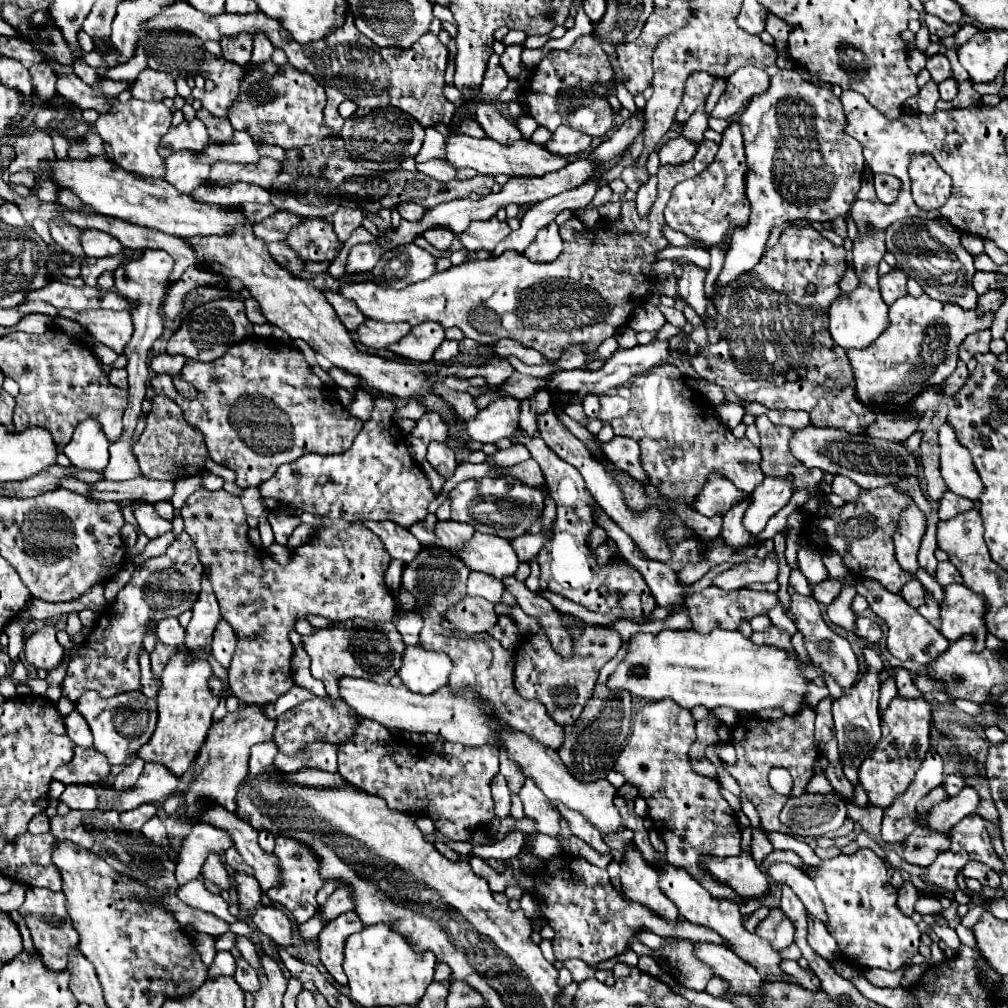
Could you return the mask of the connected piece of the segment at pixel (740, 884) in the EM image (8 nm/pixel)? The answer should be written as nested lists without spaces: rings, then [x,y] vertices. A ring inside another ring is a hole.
[[[743,851],[739,857],[727,857],[721,861],[707,859],[703,869],[707,869],[719,881],[729,883],[731,889],[743,899],[759,899],[761,893],[767,891],[767,877],[757,867],[751,851]]]

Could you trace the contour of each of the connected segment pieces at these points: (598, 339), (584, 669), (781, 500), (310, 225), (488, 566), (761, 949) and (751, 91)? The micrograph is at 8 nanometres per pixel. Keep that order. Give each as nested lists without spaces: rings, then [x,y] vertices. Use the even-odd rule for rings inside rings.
[[[623,199],[621,203],[623,203],[623,207],[621,207],[621,217],[619,217],[617,221],[605,219],[605,231],[593,231],[593,229],[589,229],[589,227],[587,227],[581,219],[577,219],[577,217],[571,217],[567,223],[563,223],[563,225],[561,225],[561,239],[563,239],[563,243],[565,243],[565,249],[563,249],[561,257],[559,257],[557,261],[553,261],[553,263],[533,263],[533,261],[527,259],[523,253],[505,251],[505,253],[499,255],[499,257],[491,257],[491,259],[485,259],[485,261],[481,261],[481,259],[469,259],[469,261],[465,261],[465,263],[461,263],[461,265],[449,267],[447,271],[437,271],[433,277],[429,277],[429,279],[425,279],[425,281],[419,281],[419,283],[413,283],[413,285],[407,285],[407,287],[403,287],[403,289],[399,289],[399,291],[397,291],[397,289],[391,289],[391,287],[379,287],[375,281],[369,279],[369,281],[361,281],[361,283],[341,283],[341,291],[339,291],[339,293],[341,293],[345,299],[353,301],[353,303],[359,307],[359,311],[361,311],[367,319],[373,319],[373,321],[407,321],[409,325],[419,325],[419,323],[423,323],[423,321],[439,321],[439,323],[443,323],[443,327],[459,327],[459,329],[465,333],[465,337],[475,339],[475,341],[481,341],[483,345],[489,345],[491,341],[499,341],[499,339],[503,339],[503,337],[515,339],[515,341],[519,341],[519,343],[525,345],[525,347],[537,349],[537,351],[543,353],[547,359],[559,359],[559,353],[563,353],[563,349],[569,347],[569,345],[583,345],[583,351],[585,351],[585,355],[587,355],[589,361],[591,361],[593,355],[595,355],[595,351],[597,351],[597,347],[599,347],[607,337],[617,335],[617,331],[623,329],[623,327],[629,323],[629,317],[633,315],[633,311],[645,301],[645,297],[649,295],[649,285],[651,285],[651,277],[653,277],[653,275],[651,275],[651,273],[653,273],[653,265],[659,261],[659,259],[657,259],[657,253],[661,253],[661,251],[669,245],[669,241],[667,241],[665,235],[663,235],[663,227],[665,227],[663,211],[657,211],[657,207],[653,205],[647,217],[639,217],[635,201]]]
[[[571,621],[571,631],[575,631],[575,659],[571,661],[563,661],[563,657],[553,653],[551,643],[547,641],[543,631],[527,635],[515,651],[515,685],[519,695],[523,695],[525,699],[539,699],[547,707],[547,713],[553,717],[553,721],[559,725],[571,725],[573,721],[577,721],[585,703],[593,695],[599,669],[611,657],[615,657],[619,647],[623,645],[621,637],[615,631],[603,627],[575,625]]]
[[[765,477],[765,481],[755,489],[751,505],[745,513],[743,525],[751,535],[759,535],[767,521],[783,509],[793,495],[793,477]]]
[[[307,217],[299,227],[293,227],[287,235],[287,243],[303,261],[333,261],[343,247],[331,223],[321,217]]]
[[[475,533],[467,549],[453,553],[457,553],[471,571],[483,571],[495,579],[513,577],[519,567],[519,557],[511,541],[499,535]]]
[[[663,863],[663,875],[661,875],[661,889],[663,893],[677,905],[679,909],[679,915],[687,921],[695,921],[697,925],[707,925],[711,927],[713,931],[717,931],[725,941],[727,945],[739,955],[743,957],[747,963],[755,965],[755,969],[759,969],[759,975],[765,979],[767,975],[773,975],[773,977],[783,977],[783,971],[779,969],[779,963],[781,963],[781,957],[777,951],[771,949],[771,945],[767,941],[763,941],[761,937],[753,935],[753,933],[747,933],[741,925],[741,913],[739,913],[739,905],[735,905],[733,901],[725,901],[725,899],[715,899],[711,897],[687,871],[683,869],[675,869],[673,865],[667,865]]]
[[[743,67],[737,69],[727,79],[727,89],[717,101],[711,117],[723,117],[729,119],[743,111],[751,97],[761,95],[769,89],[769,75],[765,71],[759,71],[755,67]]]

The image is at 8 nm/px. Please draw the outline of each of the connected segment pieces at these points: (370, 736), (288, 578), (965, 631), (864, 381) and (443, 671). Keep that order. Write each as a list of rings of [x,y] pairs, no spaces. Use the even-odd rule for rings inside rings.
[[[363,719],[359,729],[355,731],[353,741],[339,747],[339,773],[353,783],[355,787],[383,797],[391,809],[399,809],[405,813],[419,813],[427,815],[431,819],[439,819],[441,823],[435,823],[435,827],[447,835],[453,841],[467,841],[469,833],[477,829],[483,823],[489,823],[493,815],[493,799],[489,783],[499,773],[499,749],[497,747],[465,747],[461,755],[447,755],[447,753],[435,753],[427,745],[411,743],[407,739],[391,735],[383,725],[377,721]]]
[[[197,489],[181,507],[181,517],[185,521],[185,531],[191,535],[199,551],[199,561],[211,569],[209,577],[221,605],[221,615],[237,635],[237,649],[229,669],[229,687],[231,693],[245,705],[275,703],[293,687],[293,645],[289,641],[289,633],[295,629],[297,621],[307,619],[307,615],[333,615],[333,621],[347,621],[355,617],[363,617],[369,621],[391,621],[397,609],[383,581],[383,575],[391,563],[391,555],[387,553],[383,541],[363,521],[333,521],[329,525],[325,523],[323,527],[315,529],[309,543],[293,551],[291,563],[283,567],[267,557],[263,549],[257,549],[249,543],[246,534],[249,527],[241,499],[229,495],[223,489]]]
[[[947,585],[945,599],[941,603],[941,633],[955,643],[963,635],[975,637],[975,649],[985,649],[987,639],[987,603],[985,597],[967,589],[965,585]]]
[[[903,295],[889,307],[891,325],[867,349],[851,349],[847,357],[855,375],[857,397],[873,411],[897,411],[905,407],[925,385],[941,385],[955,371],[959,343],[975,331],[989,329],[995,313],[965,311],[957,305],[935,305],[929,295]],[[935,311],[935,317],[933,317]]]
[[[407,647],[397,675],[407,689],[427,695],[447,685],[451,667],[453,663],[447,653],[425,651],[423,647]]]

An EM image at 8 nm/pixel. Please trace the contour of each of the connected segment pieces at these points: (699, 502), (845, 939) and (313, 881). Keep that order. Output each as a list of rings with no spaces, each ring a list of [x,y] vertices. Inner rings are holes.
[[[711,473],[689,505],[701,515],[713,517],[723,515],[735,501],[739,501],[739,497],[747,495],[741,489],[735,489],[735,485],[721,473]]]
[[[859,849],[853,855],[837,855],[821,865],[801,867],[819,889],[827,905],[829,933],[837,939],[841,955],[859,967],[879,967],[897,971],[907,959],[919,953],[921,931],[911,917],[905,917],[897,905],[897,891],[889,883],[885,863],[871,851]],[[877,877],[877,883],[871,879]]]
[[[277,835],[275,837],[275,851],[273,855],[279,859],[279,871],[281,871],[281,885],[273,887],[267,891],[267,897],[275,903],[285,905],[293,919],[297,923],[305,923],[309,917],[313,917],[313,913],[319,909],[315,895],[317,891],[323,887],[325,879],[321,877],[319,869],[321,869],[321,859],[315,857],[315,853],[309,849],[307,843],[303,841],[295,841],[293,837],[285,837],[285,835]]]

